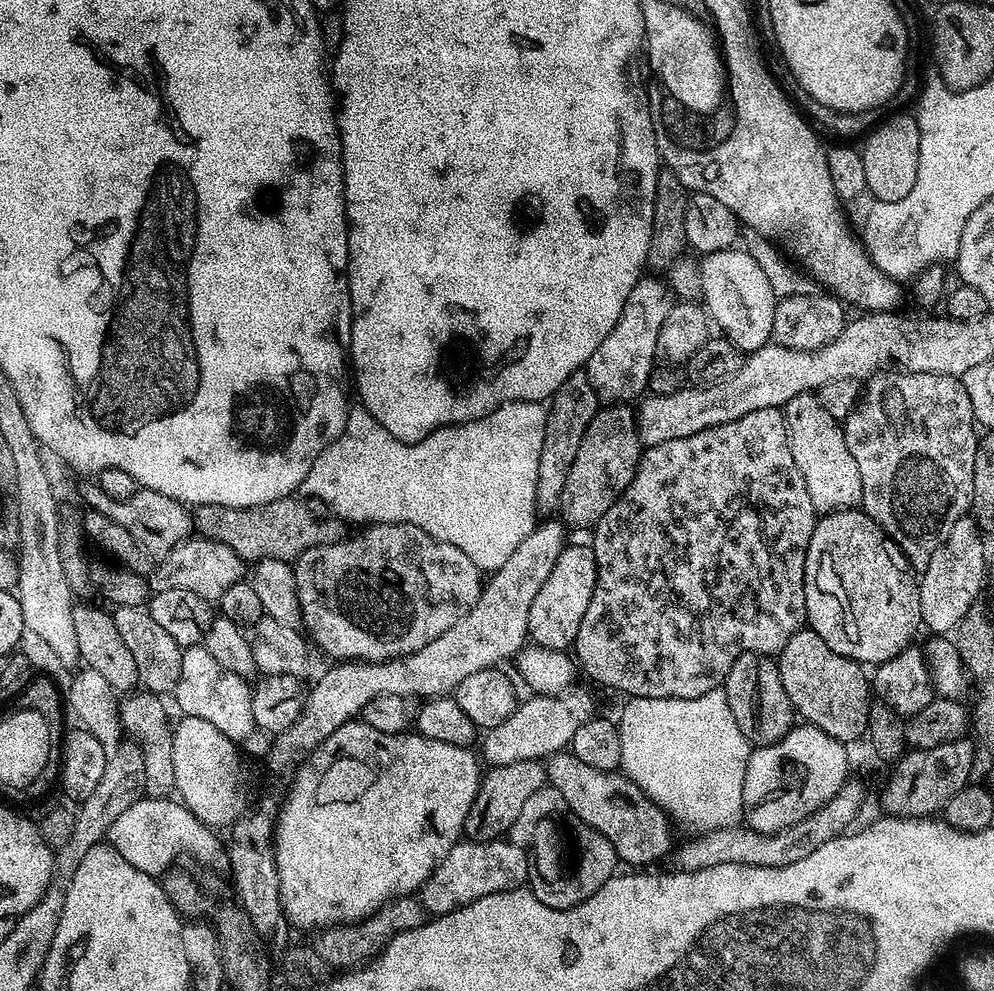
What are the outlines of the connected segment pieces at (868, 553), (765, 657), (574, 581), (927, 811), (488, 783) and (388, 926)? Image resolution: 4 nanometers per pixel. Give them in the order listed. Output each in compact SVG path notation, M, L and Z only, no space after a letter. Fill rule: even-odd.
M841 510L839 512L829 512L821 515L814 526L814 534L810 538L810 546L806 554L806 570L804 571L804 593L806 594L806 624L813 632L834 650L834 654L842 654L846 658L856 661L861 666L875 666L884 664L890 658L894 658L898 653L904 651L913 643L912 635L916 632L916 627L921 627L919 590L917 577L912 577L908 558L900 548L899 543L893 537L887 536L881 530L880 525L863 510Z
M758 652L742 654L734 666L730 666L730 674L722 687L730 702L730 714L734 714L734 722L738 722L738 730L742 730L749 744L765 748L792 731L794 709L790 698L786 698L786 689L782 687L780 665L771 655Z
M569 543L550 578L546 578L542 590L538 590L538 598L534 598L530 606L528 634L531 643L560 652L571 649L578 638L578 626L582 626L586 606L590 606L590 598L594 598L595 585L596 559L591 547L587 543Z
M968 738L933 748L905 751L895 761L893 768L896 769L880 796L881 806L888 811L885 813L892 818L928 818L943 813L946 802L950 802L958 790L967 788L973 779L972 763L976 760L976 752L978 753L977 745Z
M523 760L522 762L514 762L510 766L498 766L497 768L489 767L481 777L480 788L476 791L474 802L464 819L463 835L469 840L481 842L503 837L510 830L510 826L514 824L514 818L518 818L518 814L522 814L522 806L530 798L530 794L545 787L545 784L544 764L535 760Z
M402 896L399 900L391 900L384 908L380 908L372 916L367 916L359 924L338 924L335 928L325 928L314 941L316 953L324 959L332 970L355 970L367 965L379 956L385 944L401 932L409 932L425 923L426 913L419 899Z

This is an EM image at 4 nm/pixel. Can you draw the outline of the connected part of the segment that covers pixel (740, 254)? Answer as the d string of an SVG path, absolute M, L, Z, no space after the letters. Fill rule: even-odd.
M733 246L726 250L703 253L700 260L700 273L702 274L702 304L706 309L711 323L716 324L721 333L728 337L730 342L742 353L756 352L772 340L772 327L774 326L774 310L777 298L770 288L769 279L762 274L762 269L754 258L745 250Z

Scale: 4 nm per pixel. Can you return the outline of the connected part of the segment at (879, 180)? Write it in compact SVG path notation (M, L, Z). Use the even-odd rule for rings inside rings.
M915 115L892 116L888 121L877 123L875 127L867 133L862 155L866 166L866 192L871 199L876 202L898 202L898 198L906 198L914 187L914 178L918 178L918 146L920 145L920 135L918 134L918 122Z

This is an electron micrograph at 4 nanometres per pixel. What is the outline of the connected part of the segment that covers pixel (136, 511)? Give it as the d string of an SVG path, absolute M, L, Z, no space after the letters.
M92 482L81 486L80 496L96 515L107 516L109 520L126 526L126 530L134 534L134 538L152 558L167 556L170 550L178 547L183 540L189 539L194 532L194 516L185 505L149 488L140 488L134 494L134 498L129 500L111 500L106 490L100 488L99 483Z

